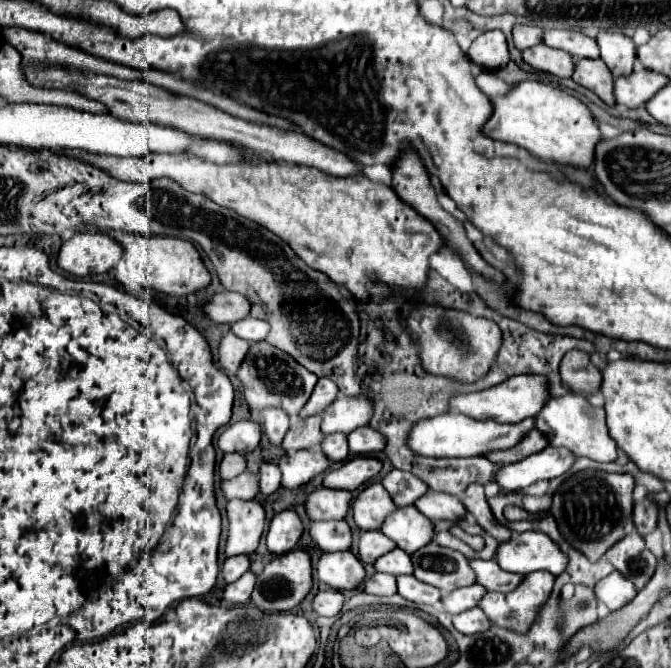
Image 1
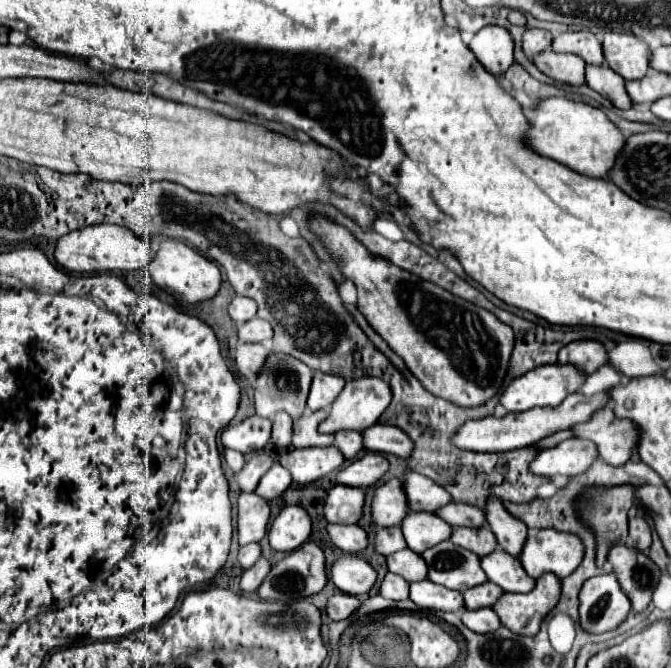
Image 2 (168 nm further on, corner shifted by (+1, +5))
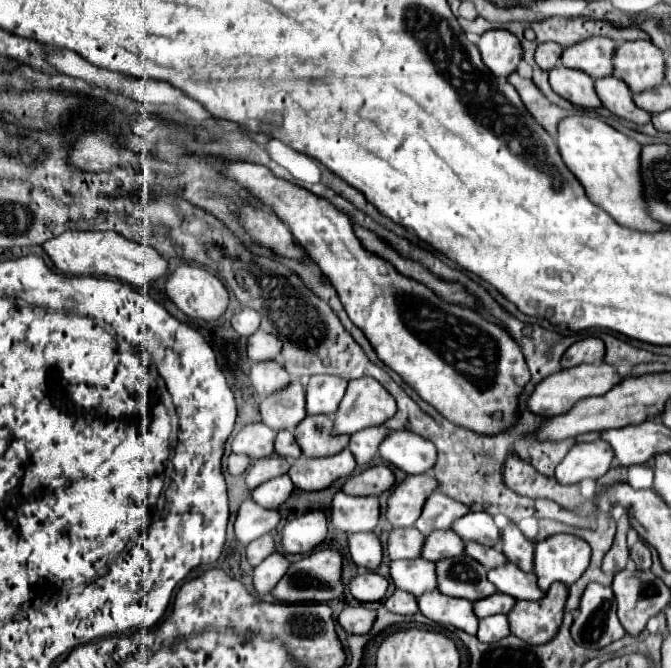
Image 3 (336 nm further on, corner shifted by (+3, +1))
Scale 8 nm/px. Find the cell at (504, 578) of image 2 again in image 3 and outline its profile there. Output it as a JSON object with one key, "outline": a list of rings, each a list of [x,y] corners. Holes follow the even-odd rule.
{"outline":[[[511,562],[489,570],[487,578],[495,584],[495,588],[499,592],[509,594],[517,600],[539,600],[539,598],[543,598],[543,592],[537,586],[535,574],[523,572]]]}

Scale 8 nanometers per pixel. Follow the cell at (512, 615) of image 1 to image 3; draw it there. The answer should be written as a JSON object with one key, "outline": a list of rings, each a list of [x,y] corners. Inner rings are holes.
{"outline":[[[553,582],[541,600],[517,600],[511,614],[507,614],[511,634],[527,644],[545,644],[551,640],[561,626],[567,594],[565,584]]]}

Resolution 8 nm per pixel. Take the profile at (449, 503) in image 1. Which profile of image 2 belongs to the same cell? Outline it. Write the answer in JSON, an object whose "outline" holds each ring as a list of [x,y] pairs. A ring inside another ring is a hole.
{"outline":[[[451,502],[449,506],[443,506],[437,512],[439,518],[443,518],[445,522],[449,522],[453,528],[457,526],[467,526],[467,528],[481,528],[485,522],[485,512],[477,506],[471,504],[459,504],[459,502]]]}

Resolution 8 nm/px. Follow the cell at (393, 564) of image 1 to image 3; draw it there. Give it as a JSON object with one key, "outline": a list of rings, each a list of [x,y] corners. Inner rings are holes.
{"outline":[[[423,558],[393,560],[391,562],[391,578],[397,588],[407,590],[415,596],[421,596],[423,592],[437,588],[435,564],[427,562]]]}

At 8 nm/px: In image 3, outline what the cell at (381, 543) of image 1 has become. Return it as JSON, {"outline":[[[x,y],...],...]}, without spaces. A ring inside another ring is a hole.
{"outline":[[[393,528],[387,540],[387,554],[391,560],[417,558],[423,546],[423,534],[417,528]]]}

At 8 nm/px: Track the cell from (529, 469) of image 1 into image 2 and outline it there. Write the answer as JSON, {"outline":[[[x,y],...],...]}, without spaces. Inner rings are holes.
{"outline":[[[571,438],[557,444],[555,448],[541,450],[535,462],[531,462],[531,468],[535,474],[547,476],[547,478],[557,474],[571,478],[571,476],[583,474],[597,456],[599,454],[597,454],[595,442],[583,440],[583,438]]]}

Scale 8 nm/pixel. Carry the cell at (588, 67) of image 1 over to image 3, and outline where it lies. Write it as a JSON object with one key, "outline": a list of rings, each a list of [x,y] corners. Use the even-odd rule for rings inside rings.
{"outline":[[[607,76],[607,78],[597,78],[595,80],[595,92],[601,100],[601,104],[611,110],[613,114],[631,120],[635,124],[645,124],[651,120],[651,114],[637,108],[629,88],[623,84],[623,80],[615,78],[615,76]]]}

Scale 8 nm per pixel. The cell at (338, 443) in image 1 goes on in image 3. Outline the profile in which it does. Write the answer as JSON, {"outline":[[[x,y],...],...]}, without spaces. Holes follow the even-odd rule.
{"outline":[[[383,426],[365,428],[365,430],[359,430],[357,434],[351,436],[349,450],[355,456],[359,466],[365,466],[373,460],[373,456],[377,454],[377,448],[385,436],[387,436],[387,428],[383,428]]]}

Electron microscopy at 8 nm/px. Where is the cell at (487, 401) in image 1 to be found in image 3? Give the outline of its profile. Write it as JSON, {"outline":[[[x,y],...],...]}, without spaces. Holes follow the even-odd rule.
{"outline":[[[607,362],[565,368],[565,370],[559,370],[559,374],[551,374],[551,378],[543,378],[543,382],[535,384],[533,394],[527,398],[527,410],[531,410],[537,416],[557,416],[557,414],[563,414],[565,410],[569,410],[581,398],[605,394],[619,380],[621,380],[619,374]]]}

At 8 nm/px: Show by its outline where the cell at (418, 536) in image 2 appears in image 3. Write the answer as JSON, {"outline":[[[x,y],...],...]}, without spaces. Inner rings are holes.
{"outline":[[[435,530],[435,534],[425,536],[421,558],[437,562],[439,558],[457,556],[463,552],[463,540],[453,530]]]}

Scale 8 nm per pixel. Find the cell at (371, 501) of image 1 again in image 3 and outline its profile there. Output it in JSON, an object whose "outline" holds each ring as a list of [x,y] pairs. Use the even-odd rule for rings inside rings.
{"outline":[[[431,474],[407,476],[395,486],[387,500],[385,518],[397,526],[413,526],[421,514],[421,508],[431,492],[437,490],[437,482]]]}

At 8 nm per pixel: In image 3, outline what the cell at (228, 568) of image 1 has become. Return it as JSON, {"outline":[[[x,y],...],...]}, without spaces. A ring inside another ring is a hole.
{"outline":[[[265,534],[259,540],[247,544],[247,560],[249,560],[251,566],[261,564],[273,552],[275,552],[275,542],[273,542],[271,534]]]}

